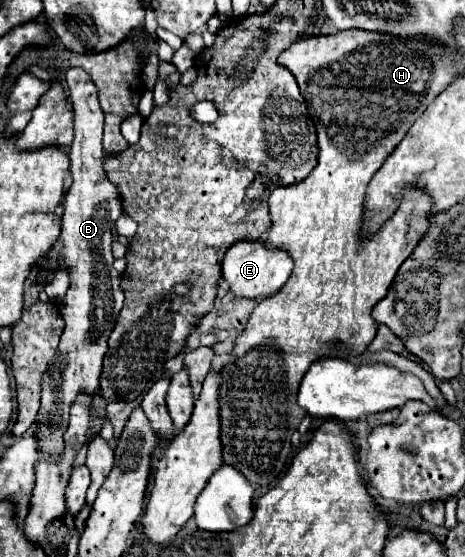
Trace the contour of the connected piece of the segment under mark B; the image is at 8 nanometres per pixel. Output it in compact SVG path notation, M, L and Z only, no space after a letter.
M70 68L66 82L74 108L74 140L68 154L72 186L64 200L62 254L64 262L70 266L72 282L60 304L66 328L60 336L58 352L54 360L48 362L48 368L40 382L42 396L34 436L38 440L38 452L42 456L60 456L64 452L64 432L68 428L70 406L78 394L96 394L102 372L102 358L106 354L106 342L124 304L120 274L112 266L114 256L110 248L112 228L114 222L122 216L122 206L116 186L104 172L104 112L96 100L96 86L82 68Z

